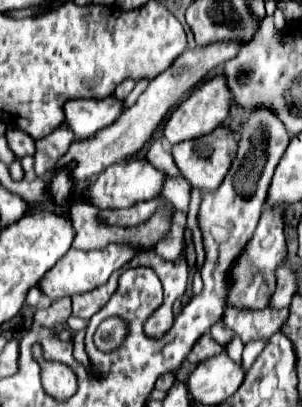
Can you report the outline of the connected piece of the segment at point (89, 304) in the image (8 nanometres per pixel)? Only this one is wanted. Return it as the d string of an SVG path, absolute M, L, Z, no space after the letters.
M111 276L107 284L103 284L101 288L95 288L93 292L85 292L81 296L73 296L73 316L89 320L95 312L99 312L107 304L115 288L117 288L117 280L115 276Z

